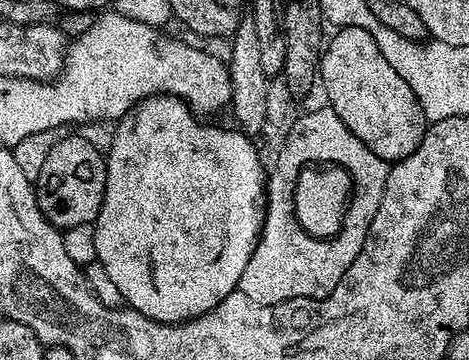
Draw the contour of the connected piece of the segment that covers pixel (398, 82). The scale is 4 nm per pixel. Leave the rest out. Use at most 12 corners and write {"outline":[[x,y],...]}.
{"outline":[[358,26],[323,45],[327,107],[378,158],[404,160],[430,123]]}

